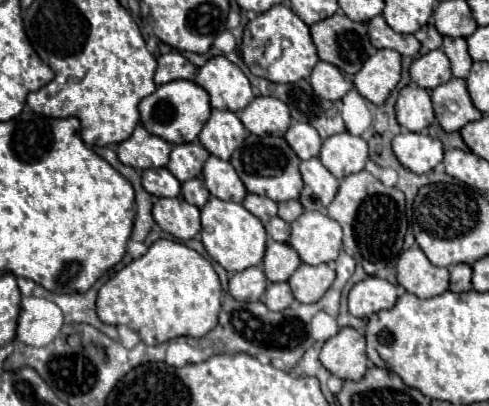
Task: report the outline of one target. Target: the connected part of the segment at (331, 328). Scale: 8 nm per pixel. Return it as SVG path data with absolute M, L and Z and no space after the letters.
M318 312L310 322L310 336L316 342L322 342L322 346L326 340L335 336L339 332L339 327L335 319L330 319L324 312Z

